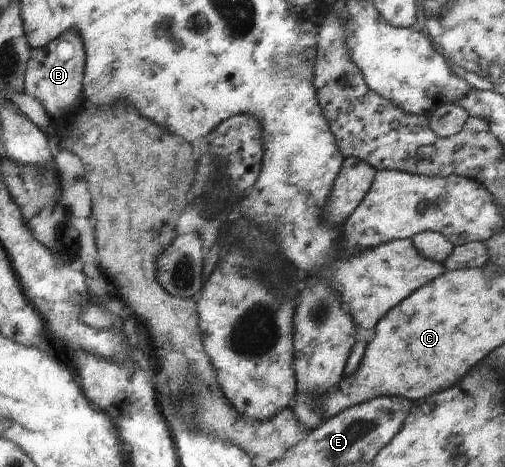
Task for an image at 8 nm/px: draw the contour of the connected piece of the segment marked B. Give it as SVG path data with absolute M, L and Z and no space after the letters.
M72 30L59 33L39 48L31 48L23 73L23 92L34 97L48 116L70 115L83 101L80 79L84 67L84 50L79 35Z

